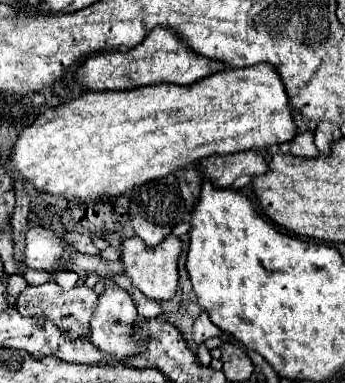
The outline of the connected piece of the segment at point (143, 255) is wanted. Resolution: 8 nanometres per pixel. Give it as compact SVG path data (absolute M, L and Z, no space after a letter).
M168 235L160 245L148 247L140 237L130 237L122 243L122 263L124 263L124 275L128 275L146 297L154 301L168 301L176 295L178 287L178 257L182 251L182 241L176 235Z

